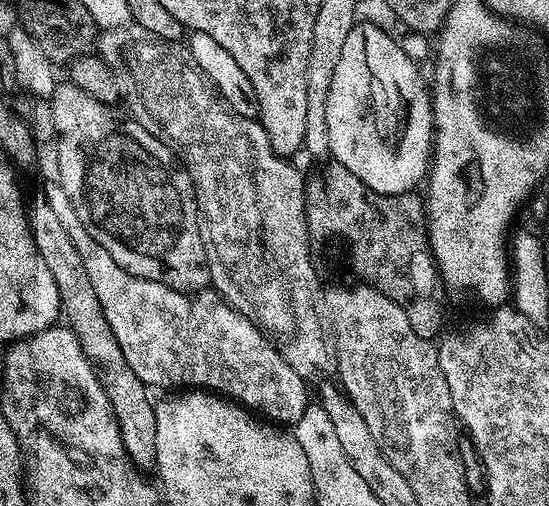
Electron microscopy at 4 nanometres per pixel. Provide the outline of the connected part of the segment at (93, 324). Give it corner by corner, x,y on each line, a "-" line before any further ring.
46,198
30,201
27,219
31,222
33,242
41,258
45,258
53,280
57,282
62,319
66,327
71,328
73,334
77,334
81,348
95,367
97,378
117,414
117,424
121,426
121,440
125,442
125,450
136,468
154,469
157,458
156,401
151,400
149,385
141,382
137,374
133,374
133,366
129,366
129,362
125,360
125,354
121,352
121,346
117,344
117,338
113,336
113,330
101,310
101,302
97,300
97,290
93,290
93,282
85,270
85,262
81,262
81,254
77,246
73,246
69,230
65,230
61,218
53,214
53,206

